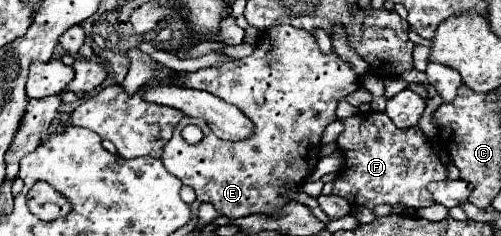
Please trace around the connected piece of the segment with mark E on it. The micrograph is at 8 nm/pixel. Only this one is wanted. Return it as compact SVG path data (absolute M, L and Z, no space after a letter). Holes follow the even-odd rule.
M280 23L262 31L252 55L188 73L182 87L218 93L220 99L242 109L254 123L248 139L228 143L214 137L204 120L184 117L160 157L166 171L196 191L198 201L212 203L224 217L236 219L254 213L276 215L290 201L282 197L282 191L302 185L316 169L322 139L318 133L323 133L326 125L334 121L338 101L356 91L360 81L352 67L340 61L334 51L322 55L308 31ZM190 123L197 125L204 135L196 145L180 139L180 131Z

